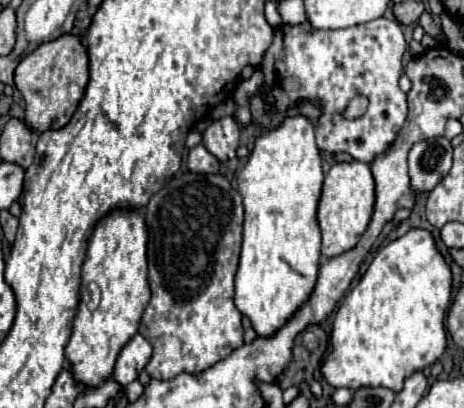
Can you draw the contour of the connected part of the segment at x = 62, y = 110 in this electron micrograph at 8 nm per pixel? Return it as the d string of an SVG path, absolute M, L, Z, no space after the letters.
M62 35L52 43L44 43L26 55L16 67L16 87L26 101L24 123L28 129L42 133L68 125L88 81L88 57L80 35Z

